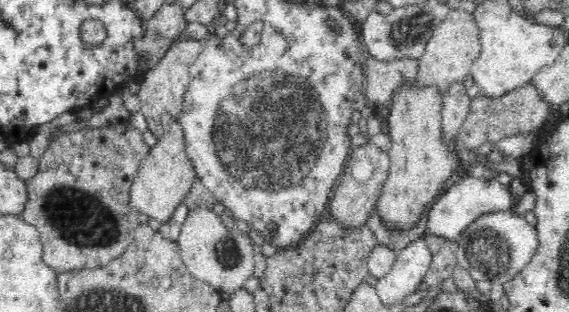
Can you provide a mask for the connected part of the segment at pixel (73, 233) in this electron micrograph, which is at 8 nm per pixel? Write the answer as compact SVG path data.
M128 120L114 121L110 126L85 126L82 130L73 130L59 138L56 143L50 144L48 151L42 156L41 169L37 176L34 177L35 190L29 190L29 202L21 217L29 224L33 224L40 230L43 258L45 263L53 267L57 274L66 272L71 269L80 269L81 267L101 267L106 266L110 260L125 252L125 248L134 241L134 232L138 225L140 212L133 207L130 192L132 180L141 170L141 162L145 162L146 155L150 152L150 147L144 143L142 133L136 130Z

